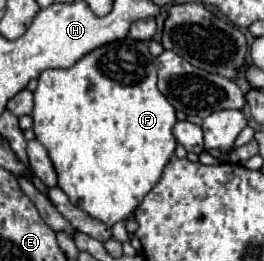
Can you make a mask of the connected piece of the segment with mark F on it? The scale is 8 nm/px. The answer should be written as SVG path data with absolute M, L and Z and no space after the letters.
M127 36L95 48L67 70L45 70L33 94L33 132L49 152L57 172L57 186L77 208L107 226L127 220L143 202L145 194L159 182L177 146L171 132L177 122L175 108L157 90L157 70L147 42Z

